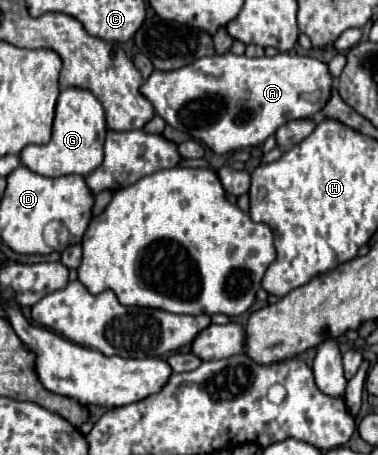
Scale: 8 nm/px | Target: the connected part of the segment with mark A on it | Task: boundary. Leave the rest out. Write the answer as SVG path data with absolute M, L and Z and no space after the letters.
M226 52L226 54L214 54L212 58L210 56L198 58L190 66L178 70L170 70L170 72L154 70L150 78L142 84L140 92L152 102L156 114L162 116L166 124L170 124L176 130L188 132L192 138L202 140L216 154L226 154L230 150L262 144L290 118L292 120L314 118L328 102L330 88L332 88L332 76L328 74L328 66L316 58L288 54L288 52L276 54L274 58L268 56L248 58L248 56L236 56L232 52Z

